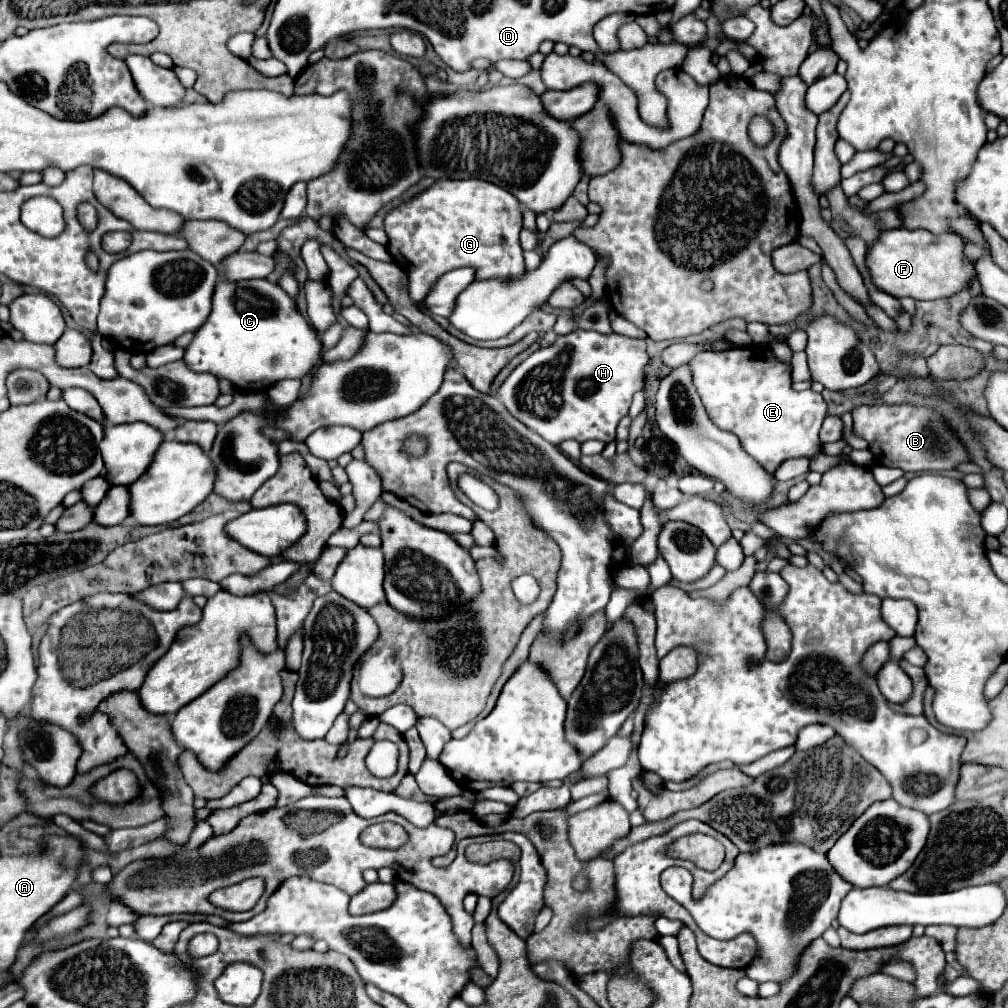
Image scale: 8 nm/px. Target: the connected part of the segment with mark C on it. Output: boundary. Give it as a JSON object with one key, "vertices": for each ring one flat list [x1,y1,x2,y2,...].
{"vertices":[[266,279,250,281,220,281,212,297,212,313,206,323,194,333,194,339,184,349,184,363,188,369,198,373,212,373,214,377,228,379,242,391,264,391,280,379,302,379,320,359,322,345,318,335,308,327,300,315,296,303,282,291,280,285,268,283]]}

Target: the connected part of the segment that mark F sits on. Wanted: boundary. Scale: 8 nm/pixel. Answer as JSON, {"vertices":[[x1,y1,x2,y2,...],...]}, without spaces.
{"vertices":[[888,229,878,235,866,253,872,283,892,297,940,299,968,287,974,267,964,261,962,241,958,235,932,235,926,229]]}

